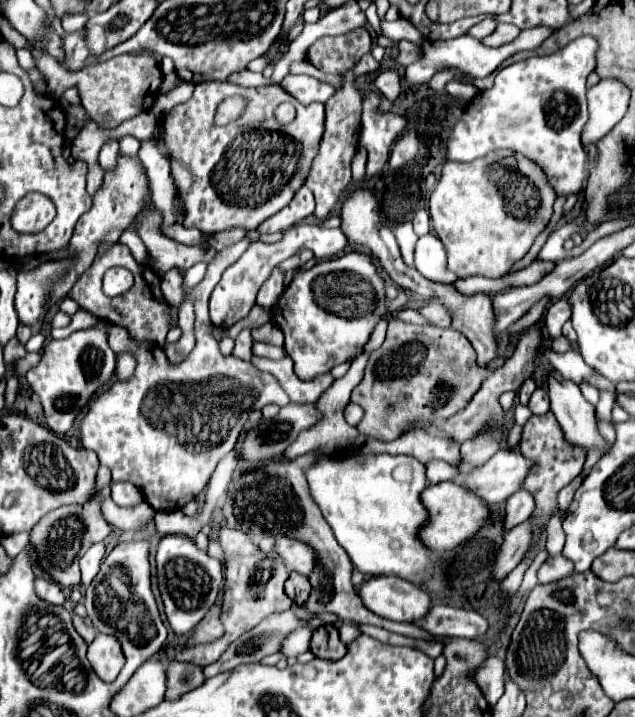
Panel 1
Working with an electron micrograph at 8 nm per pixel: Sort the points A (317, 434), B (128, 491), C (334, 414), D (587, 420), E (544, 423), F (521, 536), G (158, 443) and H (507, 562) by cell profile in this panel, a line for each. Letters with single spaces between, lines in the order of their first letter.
A C
B
D
E
F H
G

